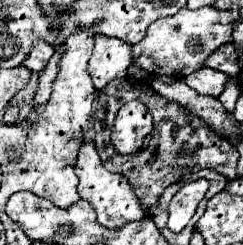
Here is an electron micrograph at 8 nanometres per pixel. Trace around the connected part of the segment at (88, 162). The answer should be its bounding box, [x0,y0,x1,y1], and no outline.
[73,141,147,227]

